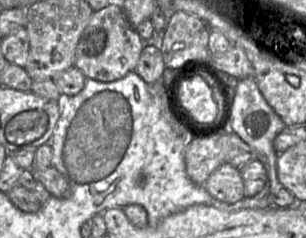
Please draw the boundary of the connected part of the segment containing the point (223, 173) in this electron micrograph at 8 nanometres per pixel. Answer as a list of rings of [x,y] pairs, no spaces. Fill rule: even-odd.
[[[230,163],[218,167],[204,185],[215,199],[226,204],[238,204],[246,197],[240,169]]]

